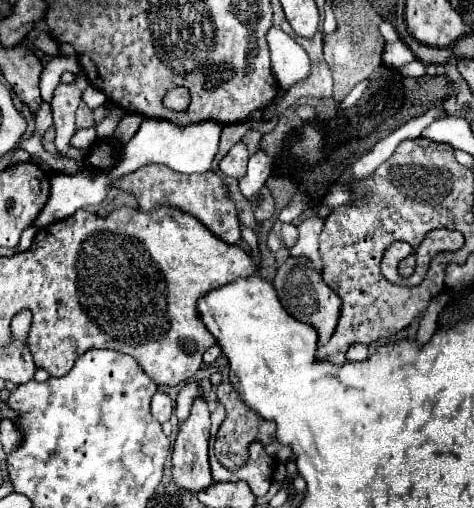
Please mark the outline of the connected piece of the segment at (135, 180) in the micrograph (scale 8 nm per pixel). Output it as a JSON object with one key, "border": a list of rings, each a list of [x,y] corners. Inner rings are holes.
{"border":[[[144,165],[136,173],[116,179],[112,185],[120,191],[132,193],[138,199],[142,211],[150,211],[162,203],[172,205],[200,219],[216,237],[220,237],[226,243],[236,243],[242,237],[238,217],[234,215],[234,201],[230,199],[228,185],[214,171],[208,171],[204,175],[182,175],[162,165]]]}

